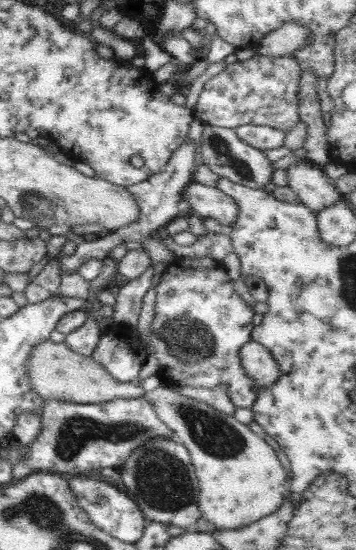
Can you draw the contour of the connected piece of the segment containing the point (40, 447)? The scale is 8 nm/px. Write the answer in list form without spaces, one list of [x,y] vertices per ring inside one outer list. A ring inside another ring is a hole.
[[[145,396],[115,398],[104,404],[77,404],[63,400],[45,400],[39,413],[42,430],[23,457],[33,472],[45,471],[64,477],[85,474],[91,470],[118,468],[135,448],[153,438],[172,438],[172,434],[151,408]]]

